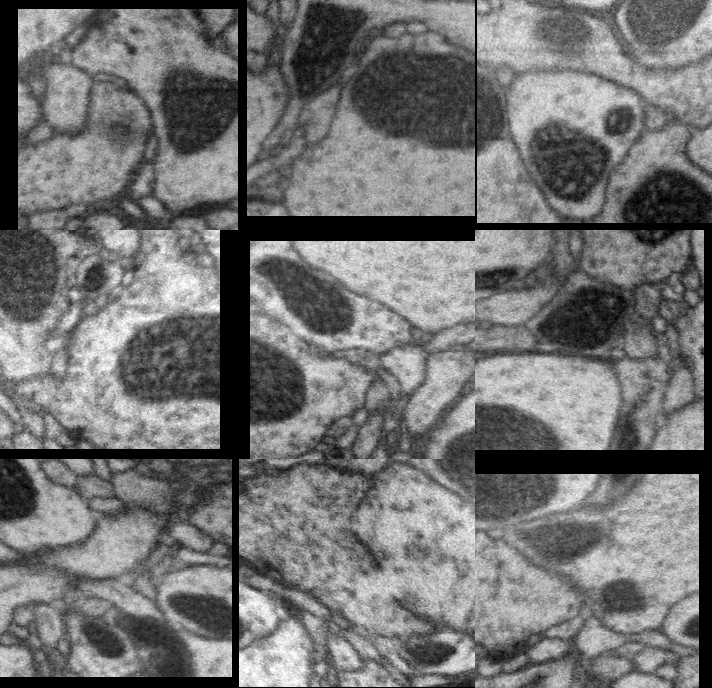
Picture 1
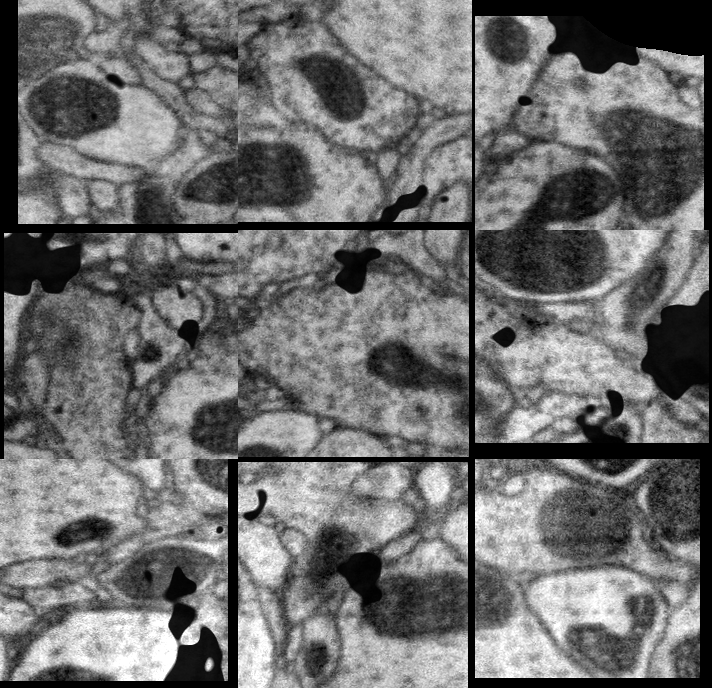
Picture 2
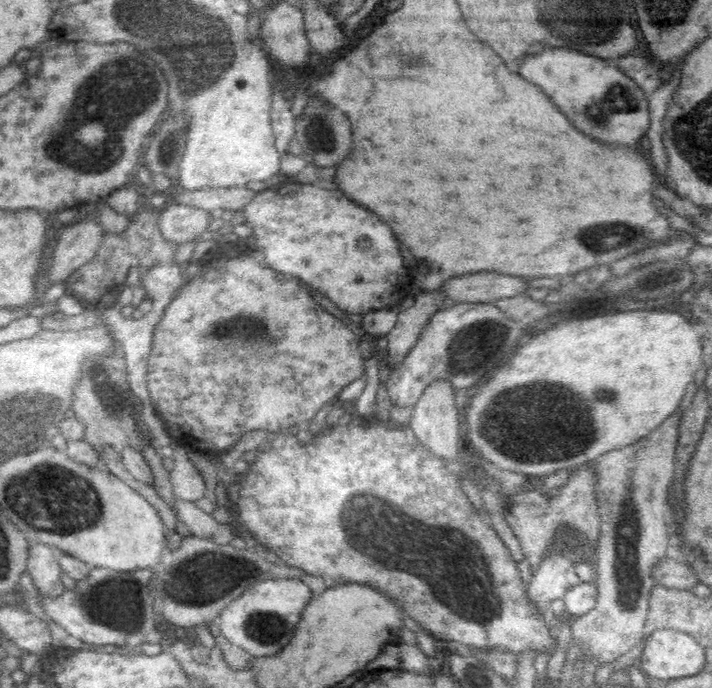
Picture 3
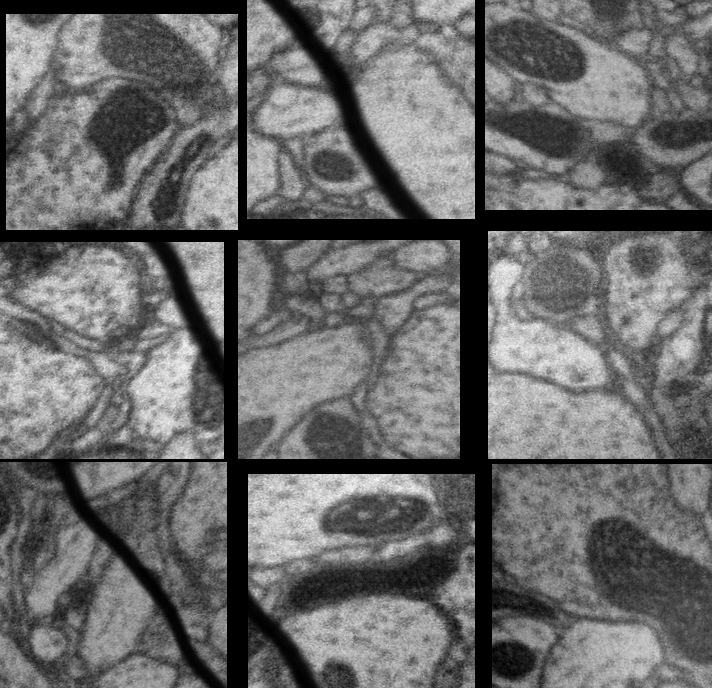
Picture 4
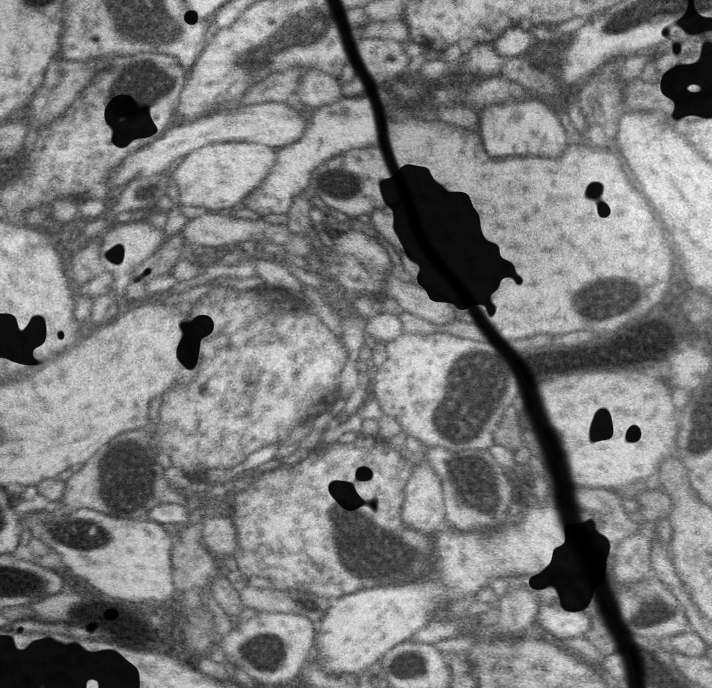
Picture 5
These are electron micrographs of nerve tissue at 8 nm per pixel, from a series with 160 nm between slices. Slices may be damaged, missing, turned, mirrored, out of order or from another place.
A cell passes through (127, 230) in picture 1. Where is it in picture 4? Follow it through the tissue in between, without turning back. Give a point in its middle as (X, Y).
(421, 256)

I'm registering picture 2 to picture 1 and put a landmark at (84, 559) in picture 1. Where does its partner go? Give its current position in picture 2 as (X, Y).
(155, 157)

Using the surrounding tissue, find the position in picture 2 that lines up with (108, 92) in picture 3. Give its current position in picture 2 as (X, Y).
(575, 192)

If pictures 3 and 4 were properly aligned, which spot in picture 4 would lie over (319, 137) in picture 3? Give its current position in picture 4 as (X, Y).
(321, 152)

